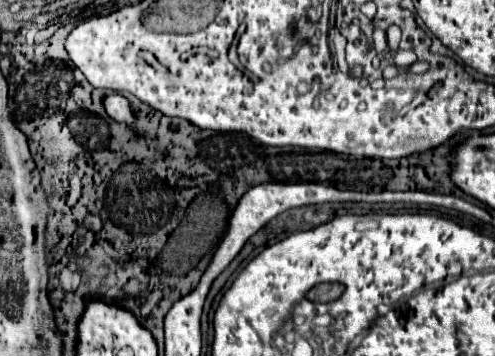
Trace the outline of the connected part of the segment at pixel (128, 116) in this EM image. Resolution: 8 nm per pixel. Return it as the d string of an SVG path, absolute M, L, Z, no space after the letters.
M108 95L104 99L104 107L106 107L106 113L118 121L118 123L126 123L130 129L134 129L134 123L136 123L136 115L134 115L134 109L130 105L130 101L122 95Z

